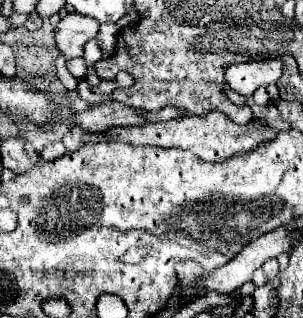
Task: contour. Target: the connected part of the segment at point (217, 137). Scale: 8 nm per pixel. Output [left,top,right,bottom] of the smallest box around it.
[88,112,276,162]

